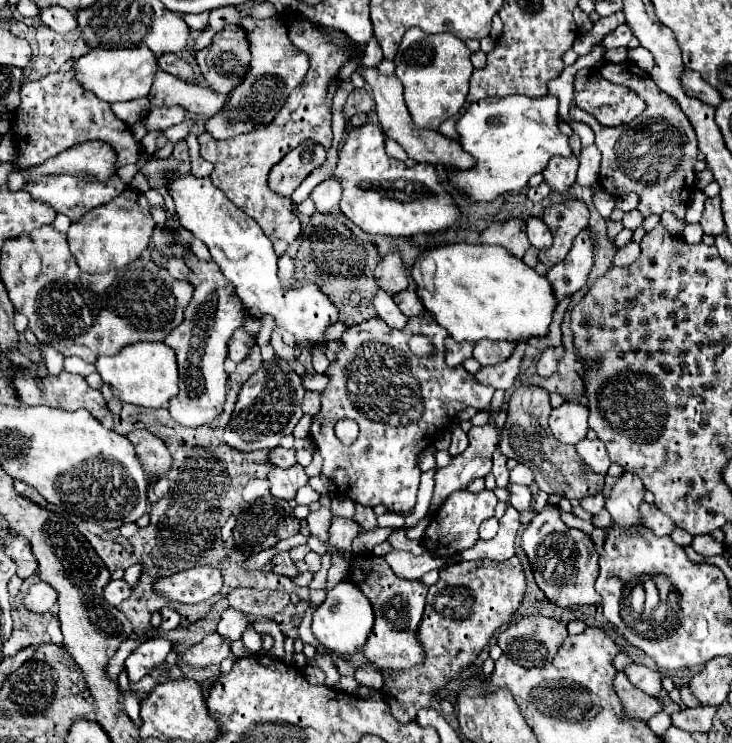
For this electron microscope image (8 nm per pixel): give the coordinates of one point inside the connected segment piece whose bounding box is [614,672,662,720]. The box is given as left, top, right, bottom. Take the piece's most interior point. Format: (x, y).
(636, 704)

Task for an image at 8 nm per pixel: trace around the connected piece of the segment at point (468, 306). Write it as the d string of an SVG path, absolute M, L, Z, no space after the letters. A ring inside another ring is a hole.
M458 244L434 248L434 260L434 296L424 288L418 264L412 268L412 278L418 284L418 296L424 308L434 314L438 324L444 326L456 342L480 342L486 338L518 344L548 336L548 326L558 306L552 284L520 258L500 246Z

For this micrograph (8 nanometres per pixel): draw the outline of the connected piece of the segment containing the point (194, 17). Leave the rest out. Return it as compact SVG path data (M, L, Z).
M202 12L202 14L186 14L184 20L186 20L186 24L192 30L198 30L198 32L208 28L208 12Z

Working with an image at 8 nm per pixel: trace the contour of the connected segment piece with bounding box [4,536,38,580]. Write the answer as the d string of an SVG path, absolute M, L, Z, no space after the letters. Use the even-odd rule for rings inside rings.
M8 536L6 538L6 554L18 564L18 576L22 580L30 578L36 568L38 568L38 562L32 554L32 546L26 542L24 536Z

